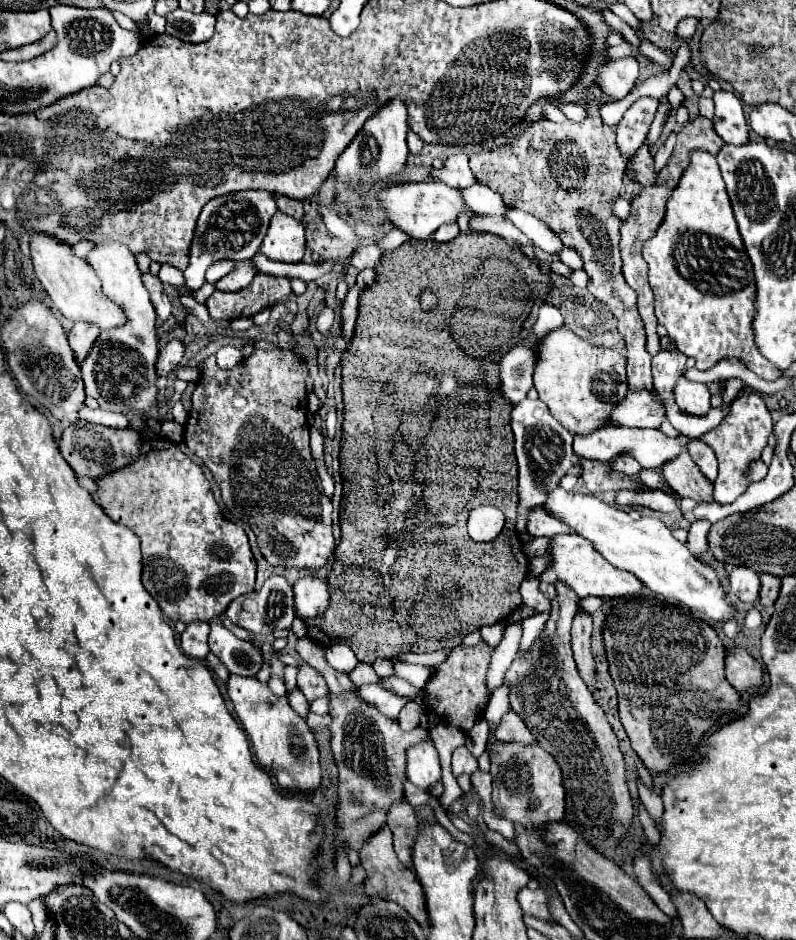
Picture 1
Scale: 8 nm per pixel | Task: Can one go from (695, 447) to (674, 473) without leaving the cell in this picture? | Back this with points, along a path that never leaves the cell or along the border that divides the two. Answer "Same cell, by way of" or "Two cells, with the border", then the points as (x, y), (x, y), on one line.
Two cells, with the border (687, 451), (692, 460), (698, 465), (698, 468), (704, 473), (704, 476), (713, 483)

